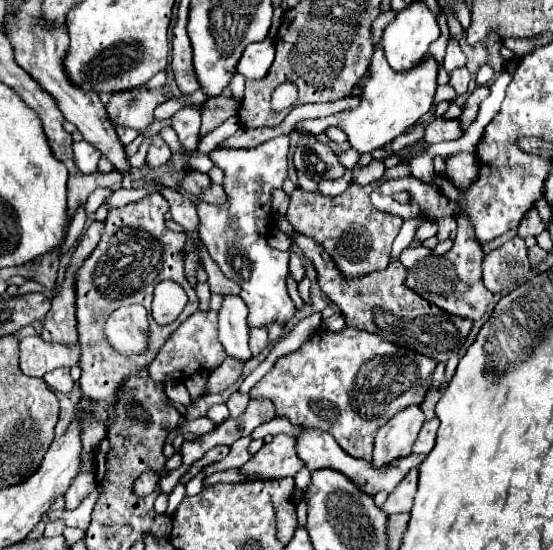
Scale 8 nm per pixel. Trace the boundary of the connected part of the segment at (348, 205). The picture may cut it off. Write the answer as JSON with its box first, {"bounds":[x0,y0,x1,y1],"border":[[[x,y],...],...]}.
{"bounds":[285,181,403,279],"border":[[[379,181],[371,185],[349,185],[345,193],[337,197],[325,197],[319,191],[307,193],[301,189],[293,191],[291,205],[287,209],[285,219],[297,233],[309,235],[315,239],[323,249],[333,257],[337,269],[345,279],[357,279],[365,273],[381,271],[389,265],[391,245],[403,225],[403,219],[391,213],[377,211],[371,201],[369,193],[379,185]]]}

